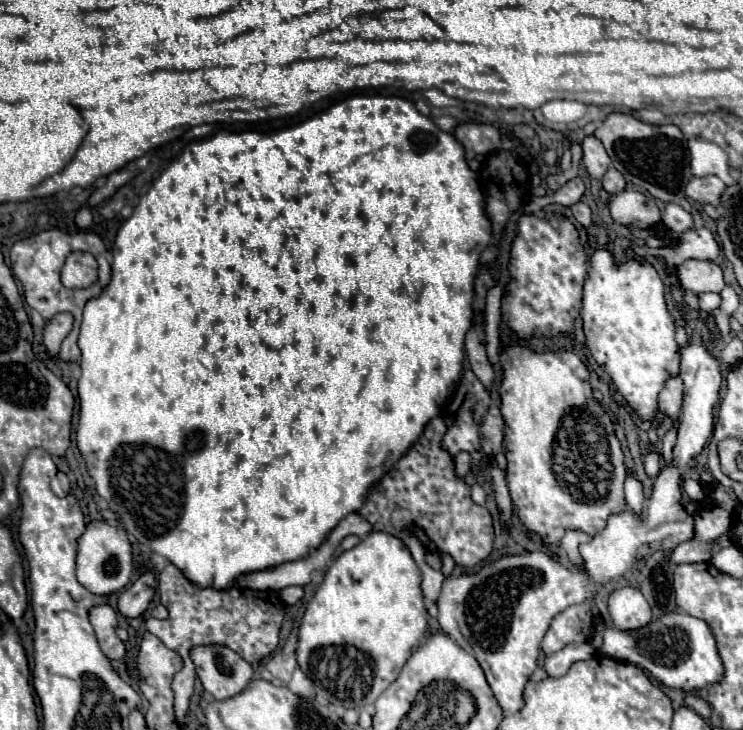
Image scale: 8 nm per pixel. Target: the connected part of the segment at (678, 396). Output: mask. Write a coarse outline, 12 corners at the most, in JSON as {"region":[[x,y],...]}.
{"region":[[670,377],[660,391],[658,407],[668,419],[678,419],[684,383]]}

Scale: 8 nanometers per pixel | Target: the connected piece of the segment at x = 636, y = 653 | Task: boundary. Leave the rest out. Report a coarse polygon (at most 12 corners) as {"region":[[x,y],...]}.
{"region":[[664,613],[640,629],[600,621],[602,655],[664,687],[722,681],[706,621]]}

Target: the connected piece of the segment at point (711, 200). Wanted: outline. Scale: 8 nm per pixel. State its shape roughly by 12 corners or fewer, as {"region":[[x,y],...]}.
{"region":[[716,175],[692,179],[686,195],[720,207],[726,185]]}

